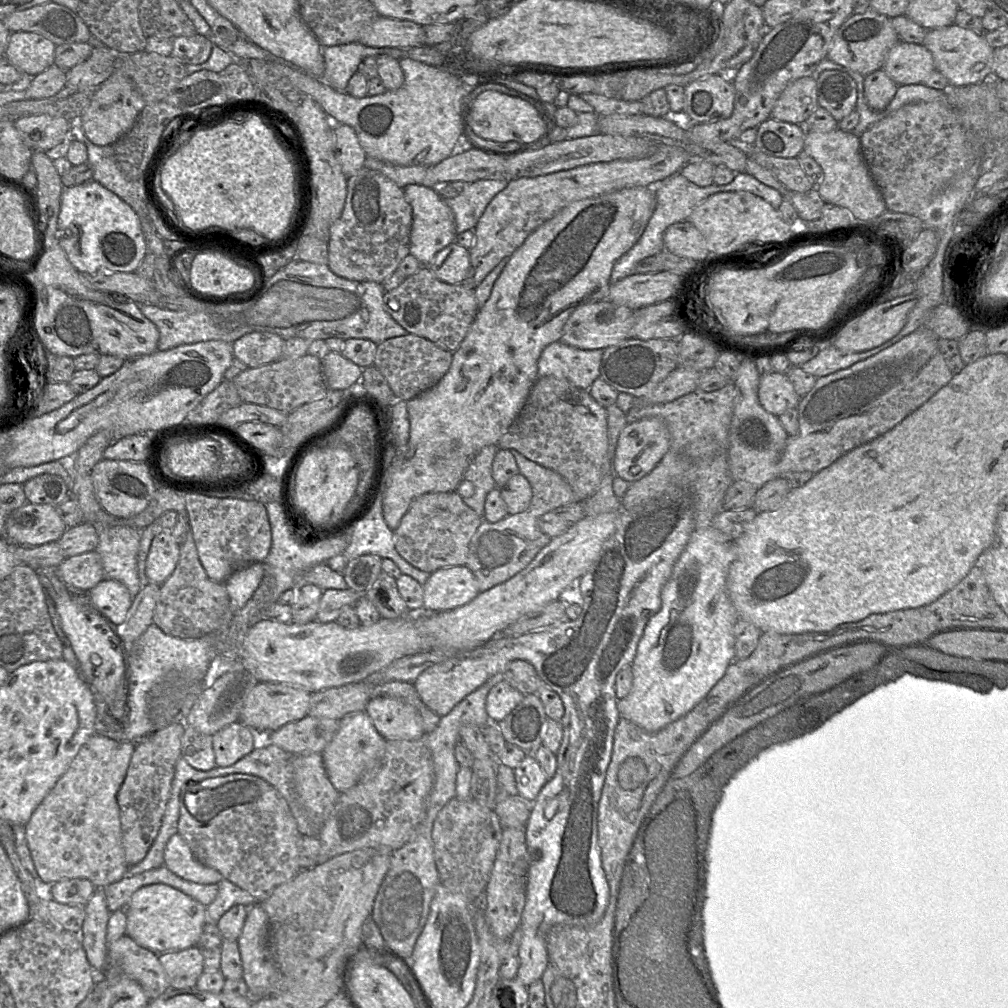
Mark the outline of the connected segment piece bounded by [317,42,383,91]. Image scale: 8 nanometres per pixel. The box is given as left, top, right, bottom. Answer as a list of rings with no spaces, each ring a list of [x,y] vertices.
[[[359,42],[348,44],[322,47],[322,55],[325,62],[323,77],[317,77],[324,80],[338,91],[346,91],[351,77],[358,71],[359,64],[367,56],[383,55],[383,48],[369,47]]]

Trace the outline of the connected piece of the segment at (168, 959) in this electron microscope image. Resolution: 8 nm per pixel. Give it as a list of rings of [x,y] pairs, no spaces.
[[[195,946],[180,951],[158,954],[170,984],[174,989],[193,988],[204,970],[203,956]]]

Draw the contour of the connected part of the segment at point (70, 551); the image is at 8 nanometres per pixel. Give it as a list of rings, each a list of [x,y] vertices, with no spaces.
[[[83,521],[77,526],[67,527],[56,542],[66,558],[83,554],[97,548],[98,530],[91,523]]]

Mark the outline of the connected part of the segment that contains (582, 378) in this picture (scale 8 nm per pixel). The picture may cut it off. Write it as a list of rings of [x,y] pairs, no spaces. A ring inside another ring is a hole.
[[[562,341],[548,345],[538,361],[538,376],[554,376],[589,390],[600,377],[603,349],[582,350]]]

